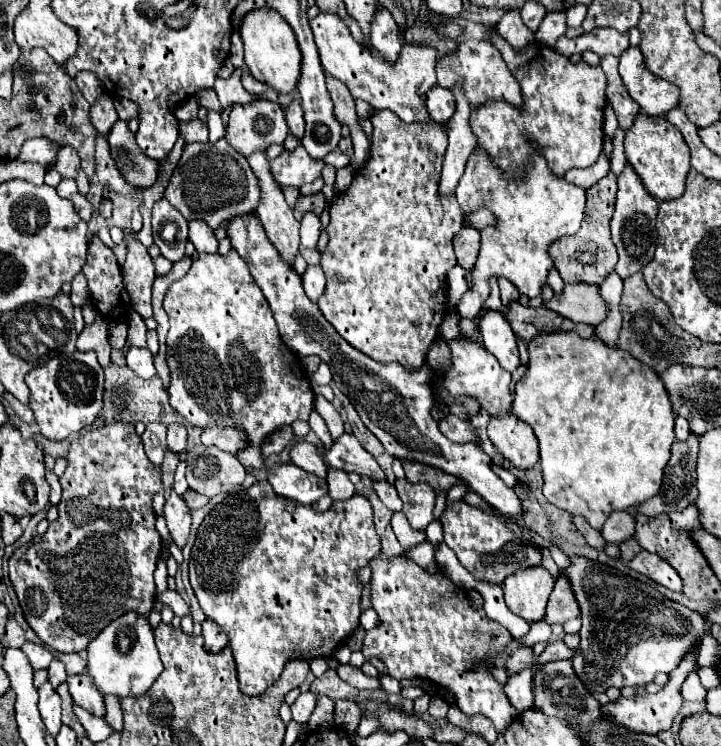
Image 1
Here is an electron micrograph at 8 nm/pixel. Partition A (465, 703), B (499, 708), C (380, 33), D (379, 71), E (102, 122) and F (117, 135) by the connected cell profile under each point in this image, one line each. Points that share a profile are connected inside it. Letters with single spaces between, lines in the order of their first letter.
A B
C
D
E
F

